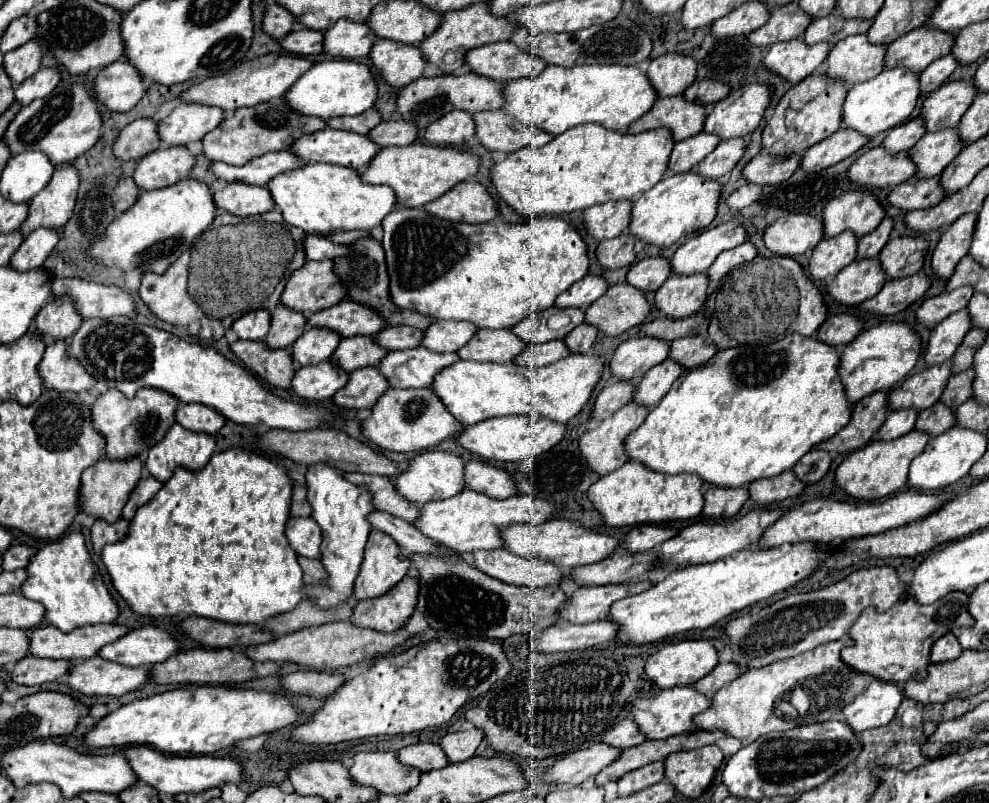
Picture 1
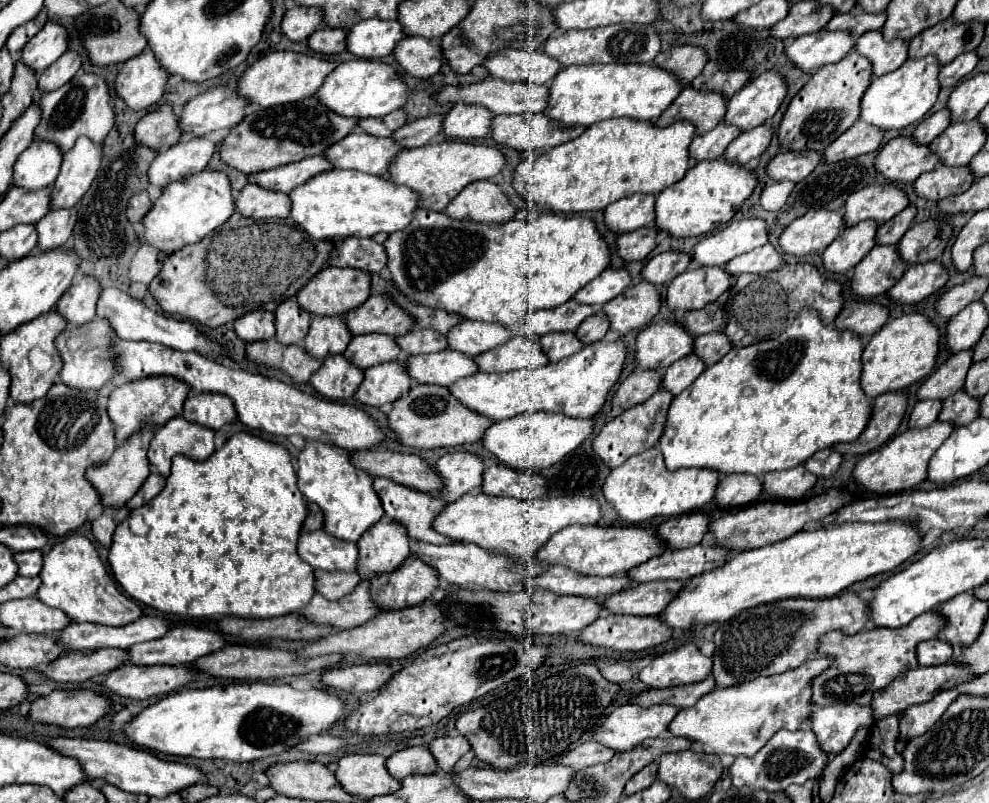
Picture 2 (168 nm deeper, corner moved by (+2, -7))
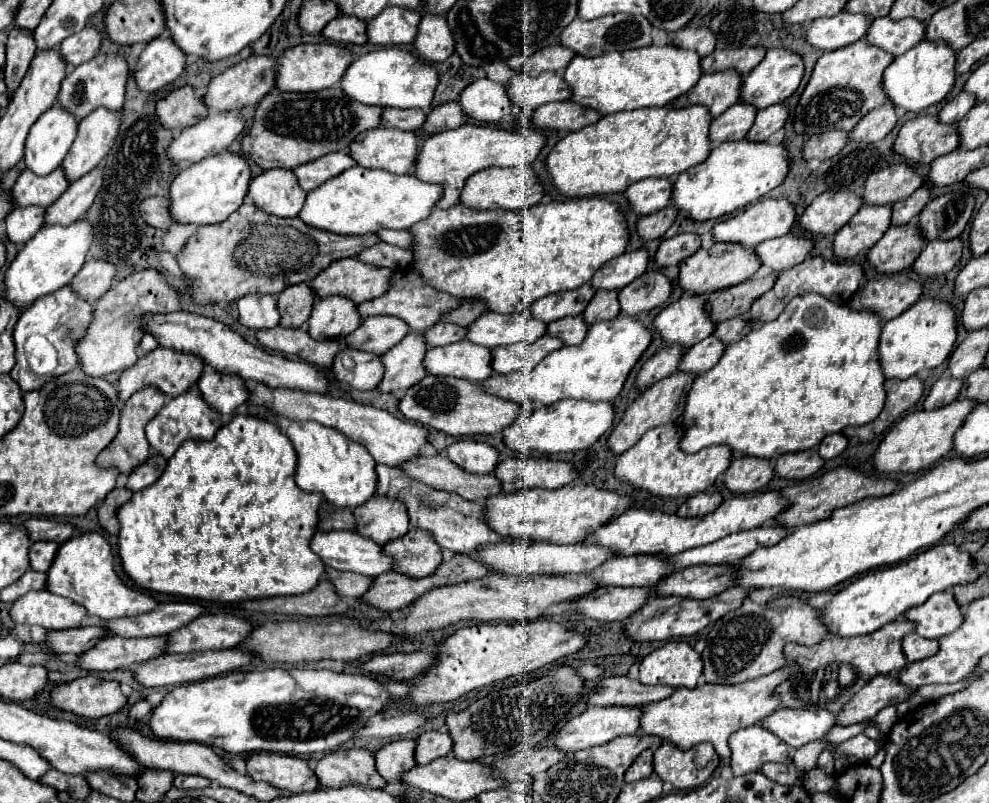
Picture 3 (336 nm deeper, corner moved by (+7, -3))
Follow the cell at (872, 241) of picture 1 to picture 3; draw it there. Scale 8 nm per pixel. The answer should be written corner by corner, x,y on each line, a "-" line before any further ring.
920,187
918,191
914,191
906,201
902,203
894,203
892,205
892,225
898,227
898,225
906,225
910,223
920,211
922,207
930,201
930,193
926,187

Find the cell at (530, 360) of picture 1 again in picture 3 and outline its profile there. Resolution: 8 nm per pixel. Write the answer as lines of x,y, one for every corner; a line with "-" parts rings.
574,317
574,319
560,319
554,323
548,323
546,335
562,339
562,343
566,343
566,345
578,345
586,337
586,331
588,331
588,327
586,327
584,319

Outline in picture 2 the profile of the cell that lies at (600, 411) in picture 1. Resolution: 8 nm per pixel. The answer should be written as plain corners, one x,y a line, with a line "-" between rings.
637,369
631,373
619,387
619,391
613,397
613,405
621,405
625,409
643,403
647,397
651,397
661,387
661,373
651,369

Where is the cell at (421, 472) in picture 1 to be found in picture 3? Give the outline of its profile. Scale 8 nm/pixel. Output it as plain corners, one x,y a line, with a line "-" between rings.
456,441
450,447
446,447
446,455
460,469
474,475
492,473
498,463
498,451
478,441

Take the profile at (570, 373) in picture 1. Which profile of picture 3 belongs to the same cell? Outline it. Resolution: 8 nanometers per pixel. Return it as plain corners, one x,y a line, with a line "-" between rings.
618,315
612,321
596,323
588,329
586,339
574,347
560,347
558,351
544,357
530,373
514,371
508,375
490,375
480,387
494,397
508,399
512,403
532,401
536,405
550,405
560,399
584,399
584,401
612,401
630,369
636,365
644,349
650,345
650,331
634,317

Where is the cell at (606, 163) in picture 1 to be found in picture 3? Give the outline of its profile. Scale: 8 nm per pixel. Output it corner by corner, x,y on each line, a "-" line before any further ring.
702,105
684,109
648,107
604,115
598,123
560,139
546,157
546,171
552,185
570,199
620,193
648,177
674,179
708,157
710,121
712,117

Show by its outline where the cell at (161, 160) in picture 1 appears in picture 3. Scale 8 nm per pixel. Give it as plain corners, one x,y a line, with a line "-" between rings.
210,113
194,127
182,131
166,149
168,159
178,169
198,163
206,157
218,155
226,149
244,129
238,113

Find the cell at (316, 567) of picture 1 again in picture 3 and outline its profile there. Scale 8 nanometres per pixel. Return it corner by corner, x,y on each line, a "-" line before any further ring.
326,567
326,581
330,581
336,587
336,593
344,599
360,597
372,583
370,577
364,577
358,573
342,573
332,567

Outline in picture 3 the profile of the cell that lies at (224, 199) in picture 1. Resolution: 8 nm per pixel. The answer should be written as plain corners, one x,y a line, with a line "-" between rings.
270,169
254,177
248,187
252,203
276,217
296,217
302,209
306,191
298,187
290,169

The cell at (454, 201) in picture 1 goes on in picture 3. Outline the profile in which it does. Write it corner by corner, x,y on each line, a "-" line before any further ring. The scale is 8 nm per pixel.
484,169
474,173
472,177
466,179
466,185
460,193
460,205
464,207
474,207
478,211
486,209
524,209
530,205
536,205
544,195
544,189
538,185
534,171
532,169

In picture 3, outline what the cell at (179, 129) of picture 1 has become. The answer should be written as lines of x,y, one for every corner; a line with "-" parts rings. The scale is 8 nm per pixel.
248,57
246,61
226,69
224,73
216,75
206,89
204,105
212,113
226,113
226,111
240,111
248,105
258,105
258,101
274,89
274,67
276,57

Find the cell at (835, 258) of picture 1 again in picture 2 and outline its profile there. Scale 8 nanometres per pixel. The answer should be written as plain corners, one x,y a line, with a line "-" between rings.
865,219
845,231
825,249
823,265
831,273
845,273
853,269
873,247
879,225
873,219

